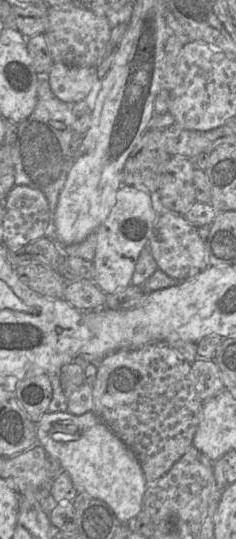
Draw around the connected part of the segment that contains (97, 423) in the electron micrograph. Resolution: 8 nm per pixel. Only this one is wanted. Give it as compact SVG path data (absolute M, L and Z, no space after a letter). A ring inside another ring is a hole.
M46 412L37 422L37 439L46 453L60 463L68 473L78 493L86 493L106 502L121 523L132 523L142 511L143 496L147 487L142 467L132 450L94 412L81 415L68 412Z

